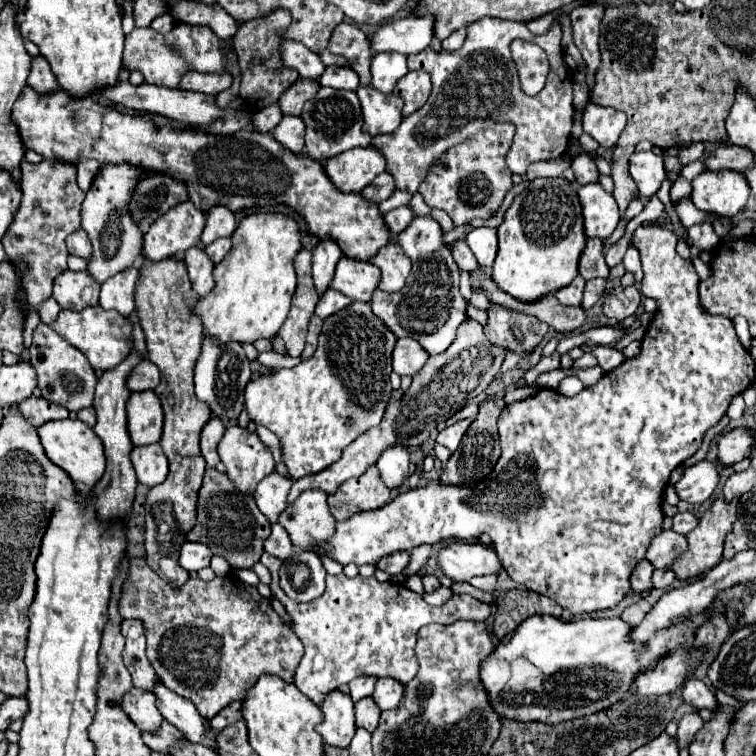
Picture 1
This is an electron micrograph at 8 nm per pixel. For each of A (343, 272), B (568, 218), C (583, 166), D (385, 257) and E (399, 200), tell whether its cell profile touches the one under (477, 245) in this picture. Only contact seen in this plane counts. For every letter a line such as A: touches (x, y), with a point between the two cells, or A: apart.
A: apart
B: touches (497, 249)
C: apart
D: apart
E: apart

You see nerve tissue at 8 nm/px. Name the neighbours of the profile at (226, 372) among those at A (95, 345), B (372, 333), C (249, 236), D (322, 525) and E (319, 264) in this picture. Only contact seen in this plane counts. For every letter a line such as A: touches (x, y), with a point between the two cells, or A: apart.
A: apart
B: touches (243, 394)
C: touches (223, 344)
D: apart
E: apart

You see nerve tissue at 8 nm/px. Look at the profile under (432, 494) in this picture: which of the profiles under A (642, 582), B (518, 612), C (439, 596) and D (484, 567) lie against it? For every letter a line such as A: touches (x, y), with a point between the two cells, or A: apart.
A: touches (630, 573)
B: touches (547, 597)
C: apart
D: touches (462, 540)

